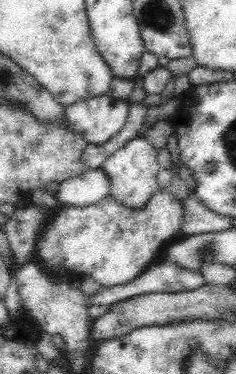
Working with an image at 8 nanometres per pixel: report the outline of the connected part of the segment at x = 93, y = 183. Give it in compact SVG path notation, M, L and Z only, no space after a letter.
M99 167L85 169L78 176L59 182L54 193L59 204L87 207L109 195L109 176Z

